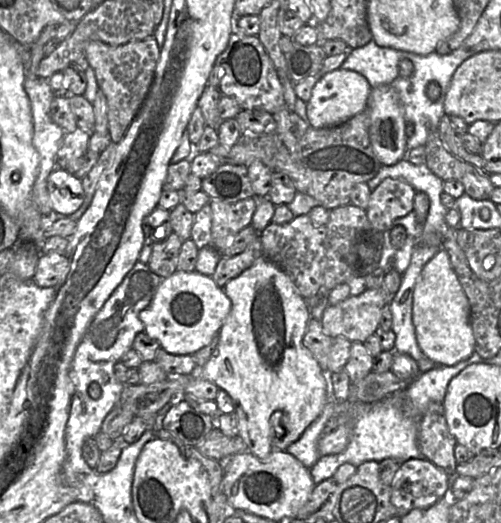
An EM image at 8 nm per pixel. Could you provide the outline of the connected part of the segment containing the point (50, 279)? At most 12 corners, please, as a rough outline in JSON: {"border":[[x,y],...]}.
{"border":[[41,253],[33,280],[58,287],[67,273],[65,253]]}

